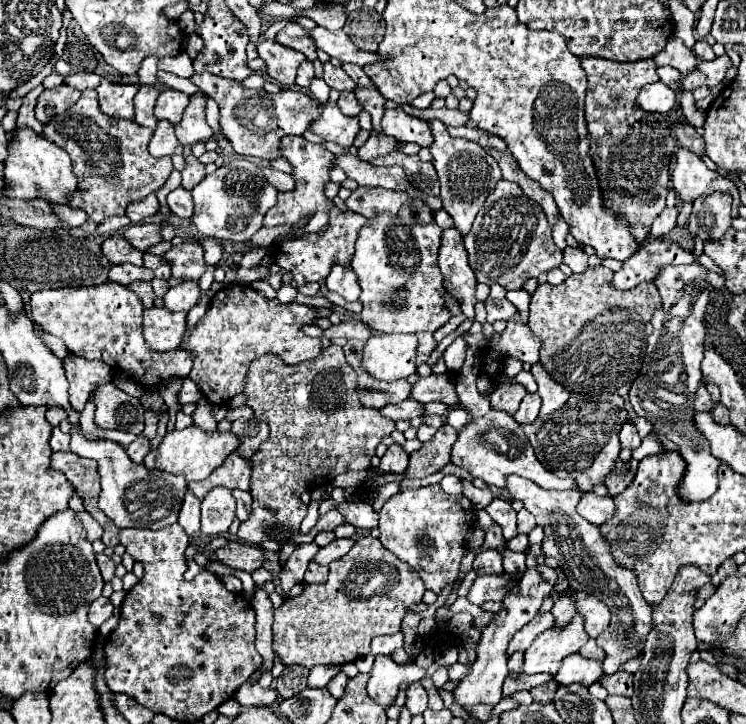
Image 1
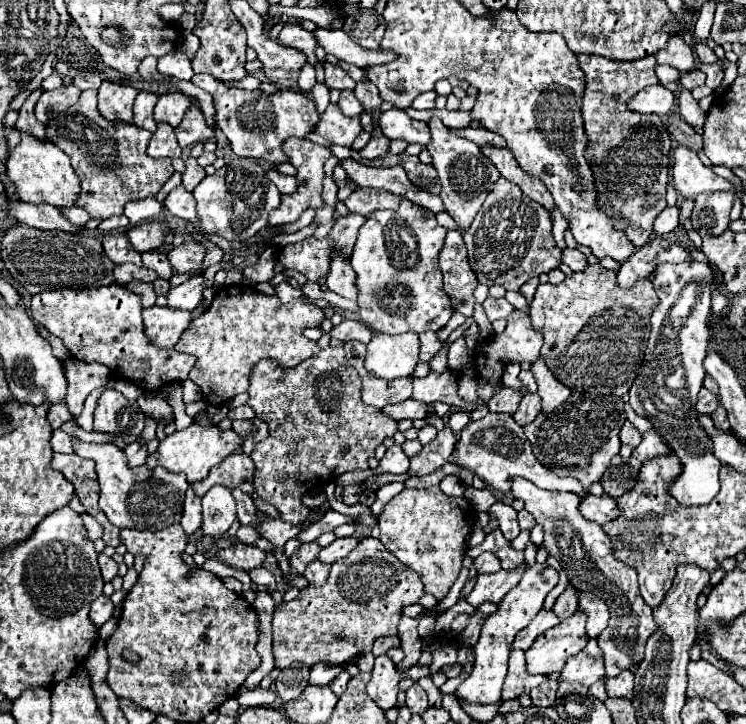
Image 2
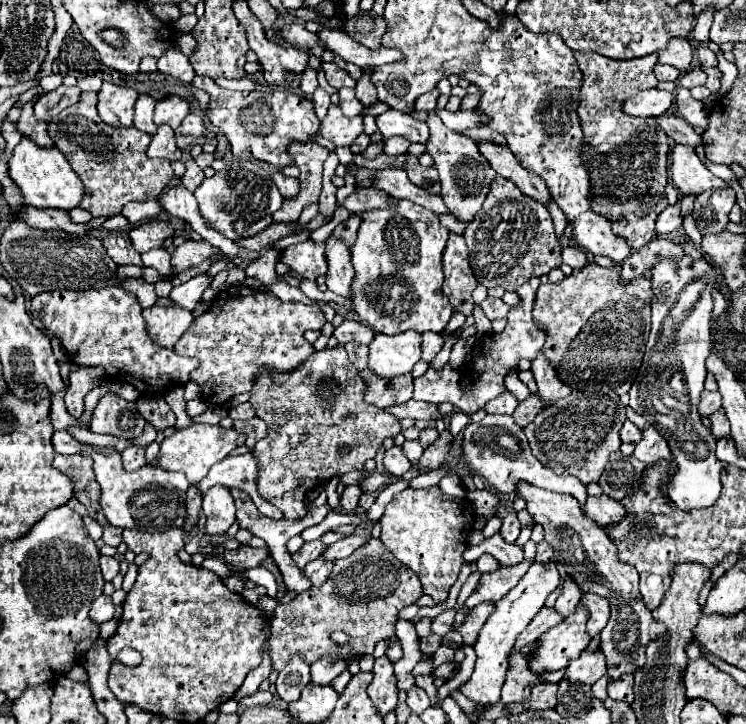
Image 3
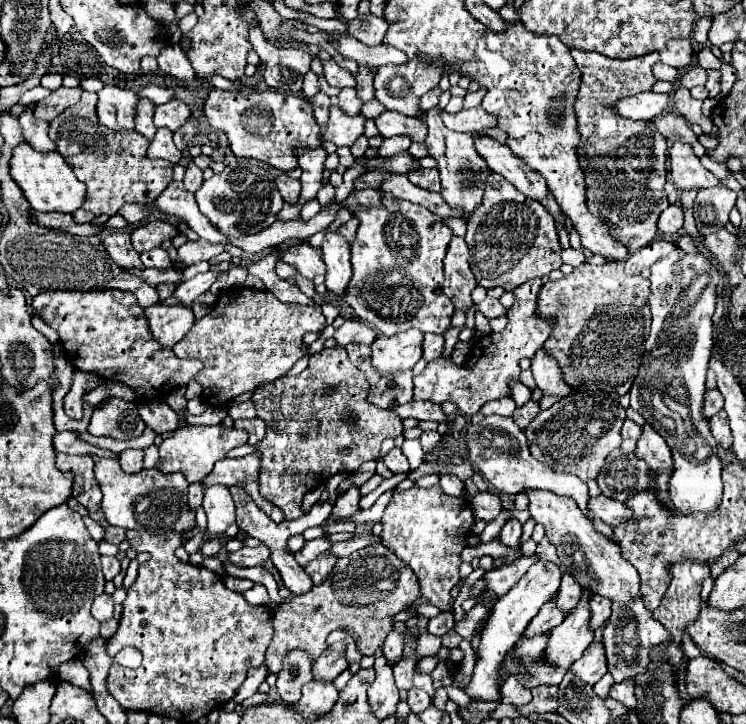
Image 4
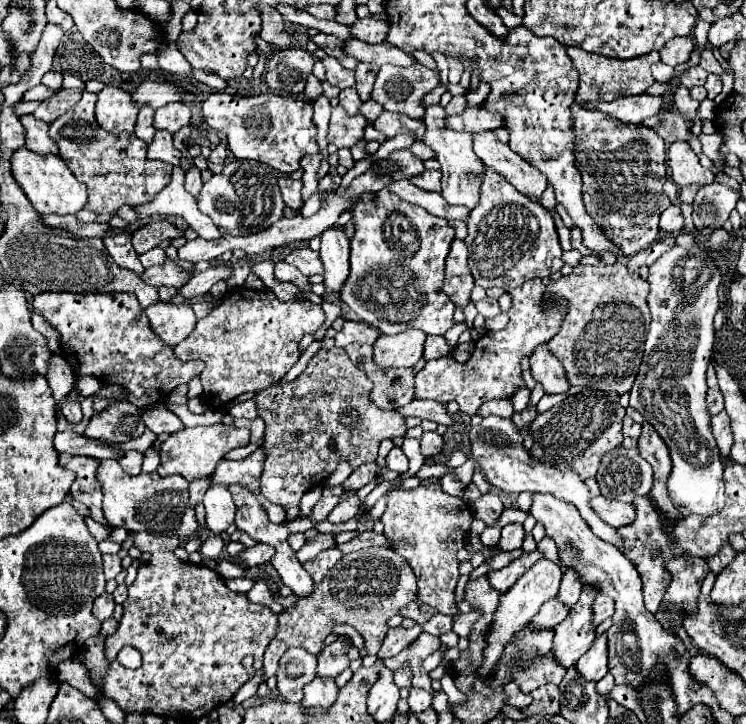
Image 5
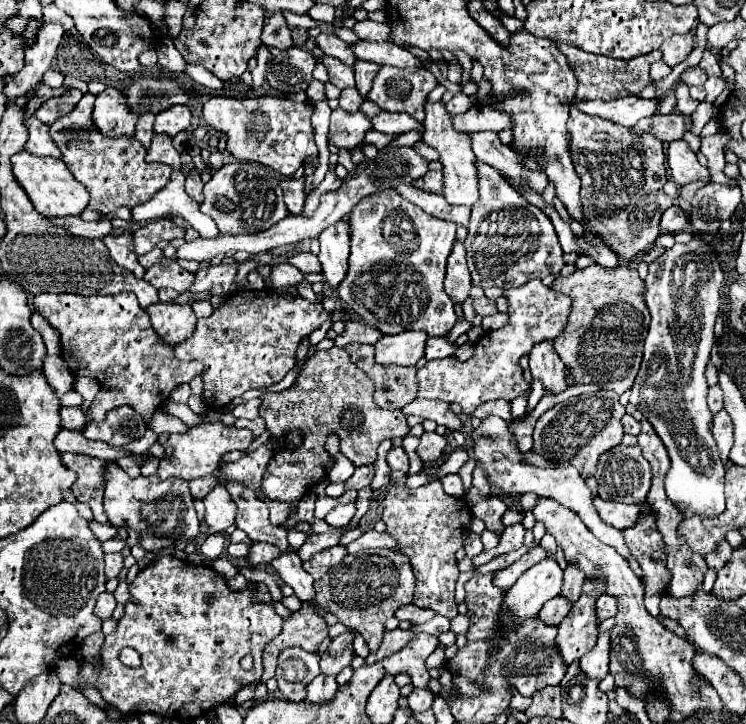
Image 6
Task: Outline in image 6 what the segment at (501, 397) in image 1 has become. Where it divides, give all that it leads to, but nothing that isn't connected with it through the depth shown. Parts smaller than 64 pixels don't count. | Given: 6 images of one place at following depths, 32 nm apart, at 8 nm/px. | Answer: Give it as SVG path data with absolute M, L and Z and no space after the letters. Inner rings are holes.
M490 400L490 402L484 402L480 408L476 408L474 416L480 418L480 420L484 420L486 416L500 416L504 420L512 420L510 402L506 402L506 400Z

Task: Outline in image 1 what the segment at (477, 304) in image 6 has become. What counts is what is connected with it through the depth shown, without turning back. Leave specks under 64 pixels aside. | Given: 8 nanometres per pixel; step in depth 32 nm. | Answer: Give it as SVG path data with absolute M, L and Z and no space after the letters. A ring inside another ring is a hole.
M488 298L486 300L486 312L488 312L488 316L486 316L486 320L492 324L492 322L496 322L496 320L510 320L518 310L516 310L516 306L510 302L510 300L506 300L506 298L502 298L502 300L494 300L494 298Z

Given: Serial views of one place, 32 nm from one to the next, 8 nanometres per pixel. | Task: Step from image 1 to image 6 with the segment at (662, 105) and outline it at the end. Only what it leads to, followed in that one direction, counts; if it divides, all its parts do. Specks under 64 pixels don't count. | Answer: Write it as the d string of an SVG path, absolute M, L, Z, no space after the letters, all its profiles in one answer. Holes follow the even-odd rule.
M626 96L626 98L616 98L610 102L604 100L572 100L572 104L576 104L580 110L588 112L588 114L596 114L602 116L606 120L612 120L614 124L620 126L634 126L638 120L652 116L658 110L660 100L658 98L638 98L638 96Z

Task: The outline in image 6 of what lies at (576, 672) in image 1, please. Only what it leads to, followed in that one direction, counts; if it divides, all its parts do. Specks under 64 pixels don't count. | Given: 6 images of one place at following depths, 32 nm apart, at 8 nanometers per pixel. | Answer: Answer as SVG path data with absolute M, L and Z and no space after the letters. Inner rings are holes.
M610 632L598 636L596 646L580 658L580 670L594 680L602 680L608 674L608 652L610 652Z

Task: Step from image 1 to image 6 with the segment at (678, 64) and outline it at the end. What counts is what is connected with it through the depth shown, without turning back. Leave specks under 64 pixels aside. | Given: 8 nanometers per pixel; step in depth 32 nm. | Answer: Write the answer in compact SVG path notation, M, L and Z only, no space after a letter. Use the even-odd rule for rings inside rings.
M688 34L688 36L672 36L664 42L664 48L662 50L662 60L668 64L668 66L676 66L680 62L684 62L688 58L688 54L694 50L694 36Z

